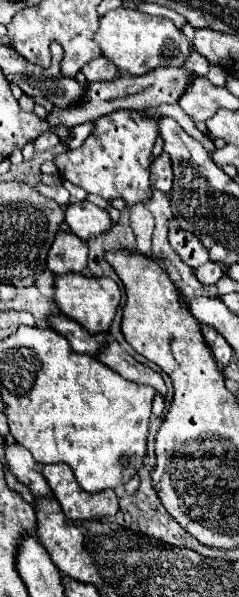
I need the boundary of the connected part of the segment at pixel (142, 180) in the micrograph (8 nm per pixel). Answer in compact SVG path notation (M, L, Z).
M120 109L100 117L94 125L96 133L92 133L92 137L88 137L88 141L84 141L82 147L64 151L54 157L54 163L60 169L60 177L104 199L120 197L128 205L146 203L152 195L150 163L152 163L152 147L158 137L158 119L144 117L142 111Z

